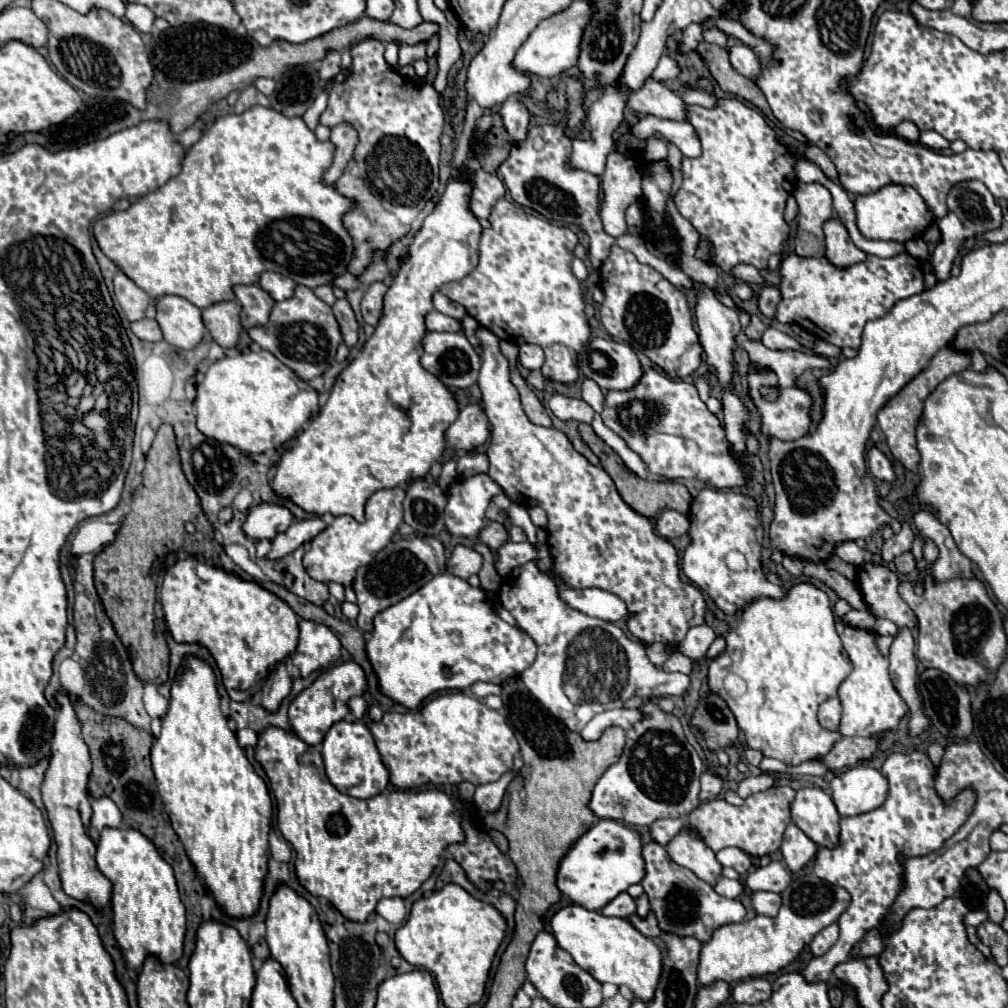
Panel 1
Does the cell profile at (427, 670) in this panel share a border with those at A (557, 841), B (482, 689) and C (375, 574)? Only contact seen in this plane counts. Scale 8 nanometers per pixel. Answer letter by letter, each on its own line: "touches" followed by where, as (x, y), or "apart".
A: touches (509, 677)
B: touches (484, 681)
C: touches (402, 599)

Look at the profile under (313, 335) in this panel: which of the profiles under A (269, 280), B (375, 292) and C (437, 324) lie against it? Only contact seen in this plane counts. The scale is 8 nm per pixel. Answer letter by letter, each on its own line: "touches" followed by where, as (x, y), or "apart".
A: touches (289, 297)
B: apart
C: apart

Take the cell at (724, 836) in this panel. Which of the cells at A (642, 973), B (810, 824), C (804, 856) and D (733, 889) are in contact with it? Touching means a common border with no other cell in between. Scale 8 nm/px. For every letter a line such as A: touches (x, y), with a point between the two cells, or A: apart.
A: apart
B: touches (790, 806)
C: touches (783, 836)
D: apart

